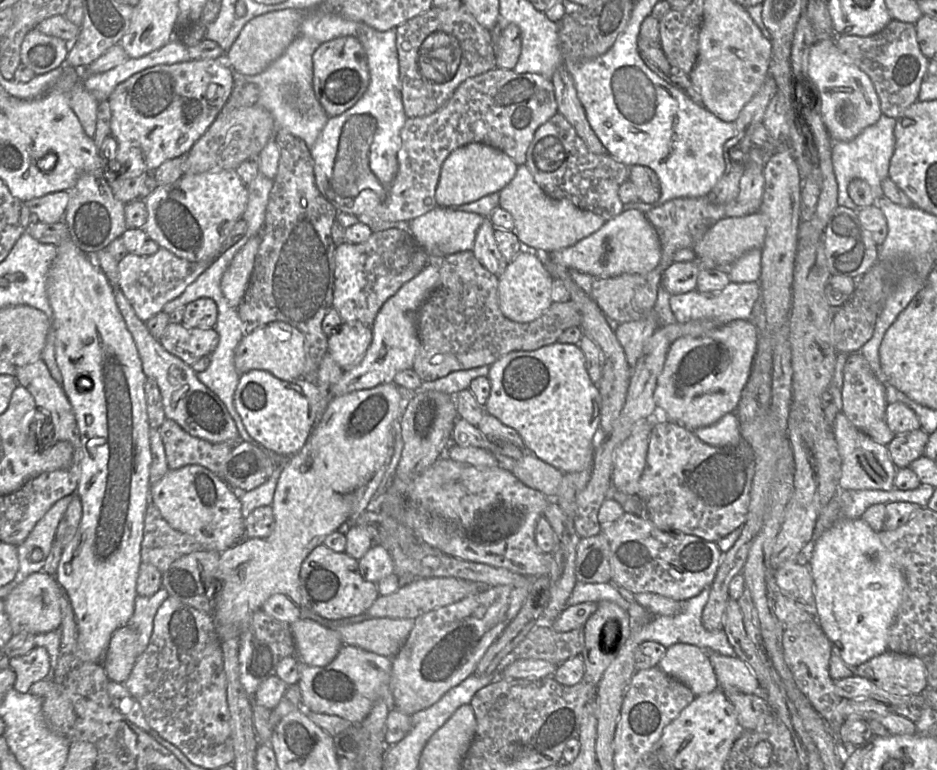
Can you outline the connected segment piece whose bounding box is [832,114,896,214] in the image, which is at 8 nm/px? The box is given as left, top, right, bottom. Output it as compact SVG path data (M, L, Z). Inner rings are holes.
M882 114L879 120L875 124L866 127L853 140L833 141L832 165L833 165L837 186L838 186L838 197L837 197L838 205L850 208L853 211L855 211L857 214L860 211L861 207L856 205L848 194L848 185L850 181L855 178L864 179L870 185L875 199L875 204L874 204L875 206L876 206L876 200L884 196L883 189L882 189L882 181L885 178L889 177L890 161L895 149L895 136L894 136L895 125L896 125L895 118Z

